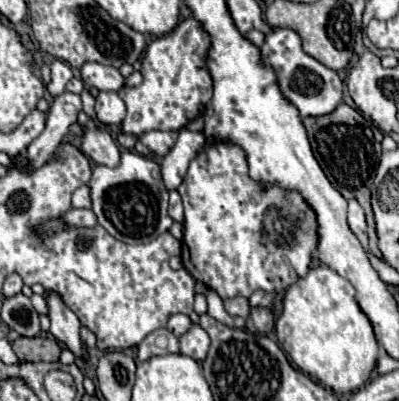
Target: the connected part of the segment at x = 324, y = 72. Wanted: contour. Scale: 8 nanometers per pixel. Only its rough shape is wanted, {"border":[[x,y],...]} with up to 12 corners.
{"border":[[274,27],[260,47],[300,117],[328,115],[344,83]]}

